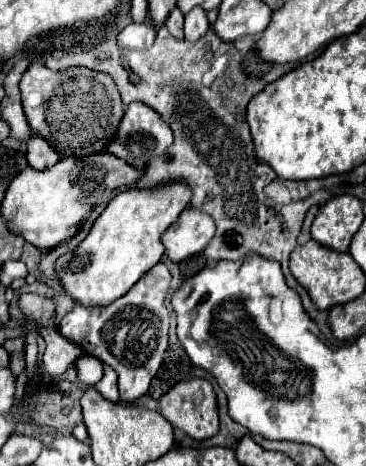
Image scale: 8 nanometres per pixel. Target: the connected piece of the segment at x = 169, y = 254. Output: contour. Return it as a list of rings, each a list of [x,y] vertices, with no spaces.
[[[184,209],[182,215],[162,235],[166,259],[180,263],[200,253],[214,237],[216,225],[210,215],[194,209]]]

